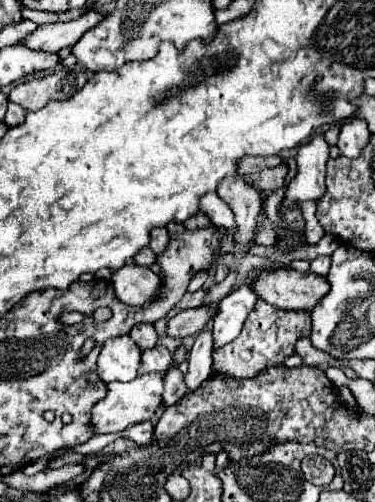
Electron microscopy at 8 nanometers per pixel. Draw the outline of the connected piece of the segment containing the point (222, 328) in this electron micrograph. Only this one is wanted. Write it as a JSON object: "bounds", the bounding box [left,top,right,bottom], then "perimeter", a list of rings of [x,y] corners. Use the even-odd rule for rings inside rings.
{"bounds":[213,260,279,348],"perimeter":[[[271,260],[273,266],[271,268],[253,268],[249,272],[249,276],[245,278],[245,282],[233,290],[227,298],[221,300],[219,304],[219,312],[213,320],[213,338],[215,338],[215,348],[225,346],[227,342],[235,340],[243,328],[245,318],[249,316],[249,312],[253,310],[255,302],[259,300],[257,292],[253,290],[255,280],[263,274],[263,272],[273,272],[279,270],[277,262]]]}

